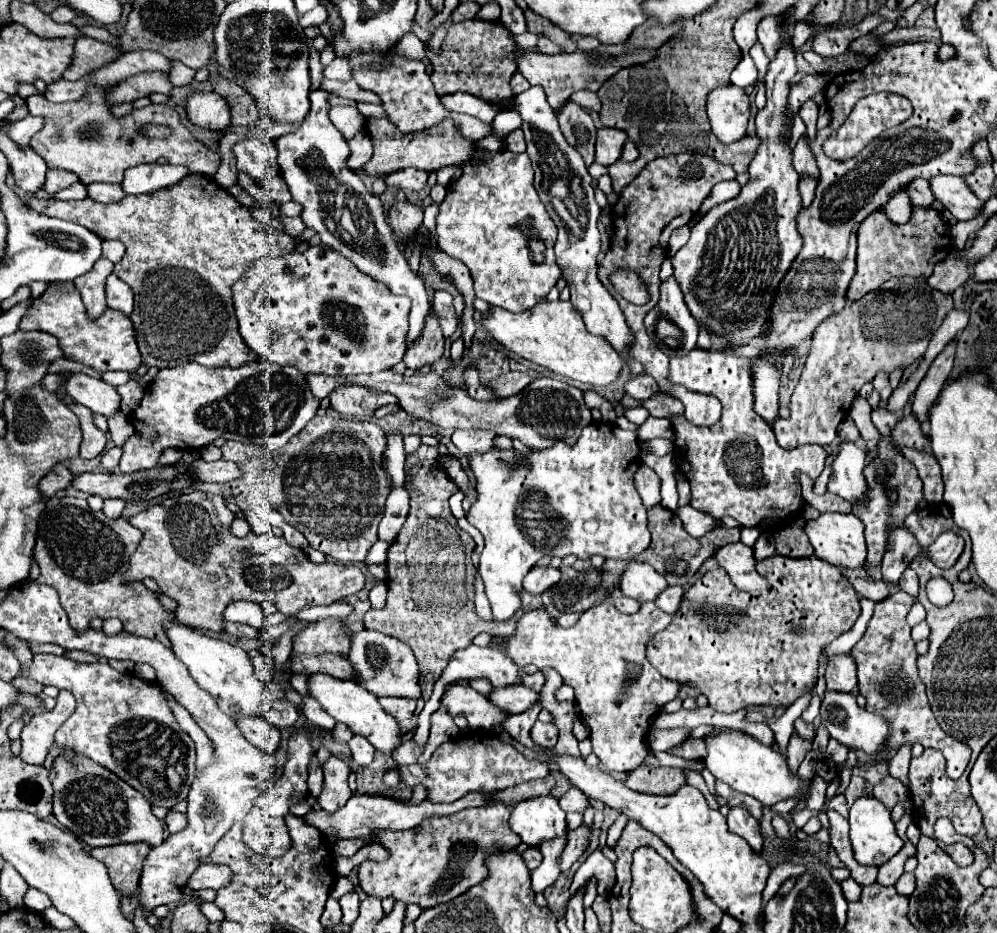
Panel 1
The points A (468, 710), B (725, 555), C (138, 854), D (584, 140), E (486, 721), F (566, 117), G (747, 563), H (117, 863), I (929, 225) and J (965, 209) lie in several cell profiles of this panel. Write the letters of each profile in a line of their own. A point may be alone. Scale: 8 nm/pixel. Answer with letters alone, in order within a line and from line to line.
A E
B G
C H
D F
I
J

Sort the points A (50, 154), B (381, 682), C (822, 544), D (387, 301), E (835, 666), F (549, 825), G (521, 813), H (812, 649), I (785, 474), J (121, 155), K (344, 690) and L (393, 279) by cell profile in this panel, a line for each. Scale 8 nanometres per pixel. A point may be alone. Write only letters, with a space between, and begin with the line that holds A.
A J
B
C
D
E
F G
H
I
K
L

